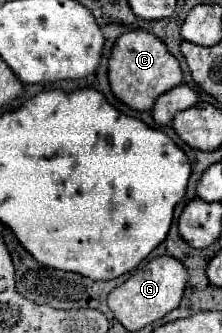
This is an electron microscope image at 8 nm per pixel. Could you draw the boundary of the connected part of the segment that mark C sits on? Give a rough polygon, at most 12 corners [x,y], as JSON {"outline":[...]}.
{"outline":[[127,32],[111,50],[109,84],[129,108],[153,110],[183,84],[161,38]]}

